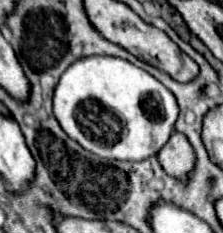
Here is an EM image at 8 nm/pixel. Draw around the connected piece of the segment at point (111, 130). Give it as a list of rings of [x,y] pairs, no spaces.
[[[84,56],[60,76],[52,110],[62,130],[88,152],[106,160],[144,160],[168,142],[178,118],[170,90],[128,60],[116,56]]]

